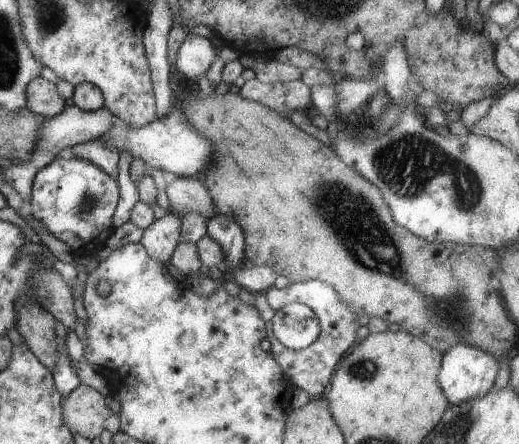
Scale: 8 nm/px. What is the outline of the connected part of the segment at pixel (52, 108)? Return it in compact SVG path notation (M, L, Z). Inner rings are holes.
M42 76L34 78L27 89L27 109L42 116L52 116L58 115L64 111L66 107L66 99L60 95L56 85Z

